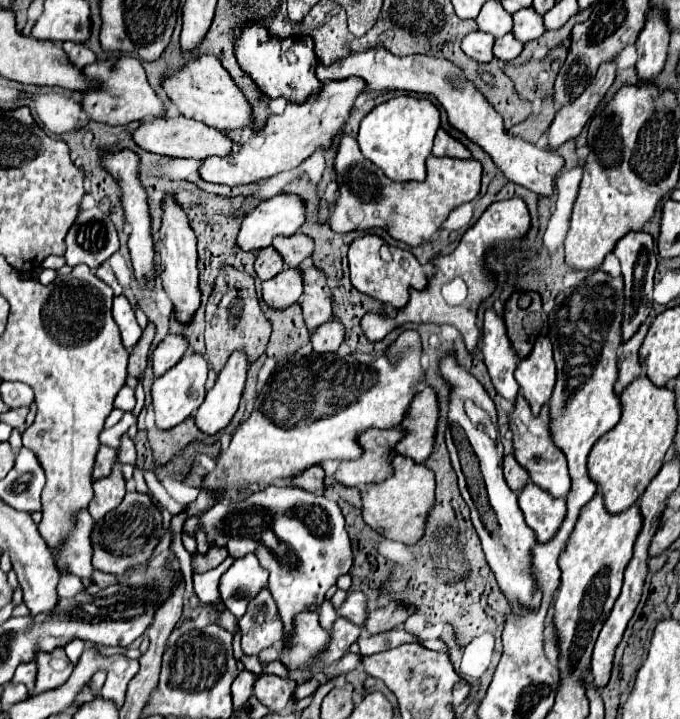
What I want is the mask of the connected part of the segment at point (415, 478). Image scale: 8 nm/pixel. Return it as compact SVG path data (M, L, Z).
M395 456L395 474L383 484L369 484L361 492L363 520L381 536L405 544L417 544L423 538L427 516L435 506L435 474L425 464L415 464L409 456Z

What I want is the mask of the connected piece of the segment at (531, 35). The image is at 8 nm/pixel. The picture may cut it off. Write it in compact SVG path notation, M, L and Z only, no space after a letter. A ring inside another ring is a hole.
M523 8L523 10L515 12L513 22L515 22L513 34L521 42L535 40L547 32L547 28L543 28L543 16L539 16L539 12L535 12L535 8Z

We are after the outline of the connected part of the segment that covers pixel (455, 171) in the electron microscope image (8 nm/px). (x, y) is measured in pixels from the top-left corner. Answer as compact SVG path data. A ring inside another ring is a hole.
M343 134L335 158L335 172L341 188L335 212L329 218L329 226L335 232L351 232L355 228L385 228L395 240L409 246L423 246L457 206L479 196L483 166L475 158L459 160L429 156L425 182L393 182L361 154L353 136Z

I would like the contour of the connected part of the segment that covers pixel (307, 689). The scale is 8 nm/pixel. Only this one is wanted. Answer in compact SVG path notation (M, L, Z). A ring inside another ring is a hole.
M311 678L311 680L307 680L307 682L301 682L301 684L297 686L297 692L295 692L295 694L297 694L297 700L313 694L313 692L317 690L317 686L319 686L319 680L317 680L317 678Z

